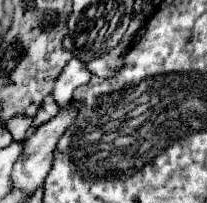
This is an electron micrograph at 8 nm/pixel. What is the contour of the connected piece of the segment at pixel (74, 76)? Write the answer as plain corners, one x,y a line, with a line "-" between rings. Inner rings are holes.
72,58
72,60
64,66
64,70
60,72
60,76
58,76
58,80
56,80
56,88
52,90
54,100
60,104
60,108
64,108
64,106
70,104
72,92
74,92
78,86
86,84
86,82
90,80
90,76
92,76
92,74
88,72
88,68
86,68
80,60
76,60
76,58

